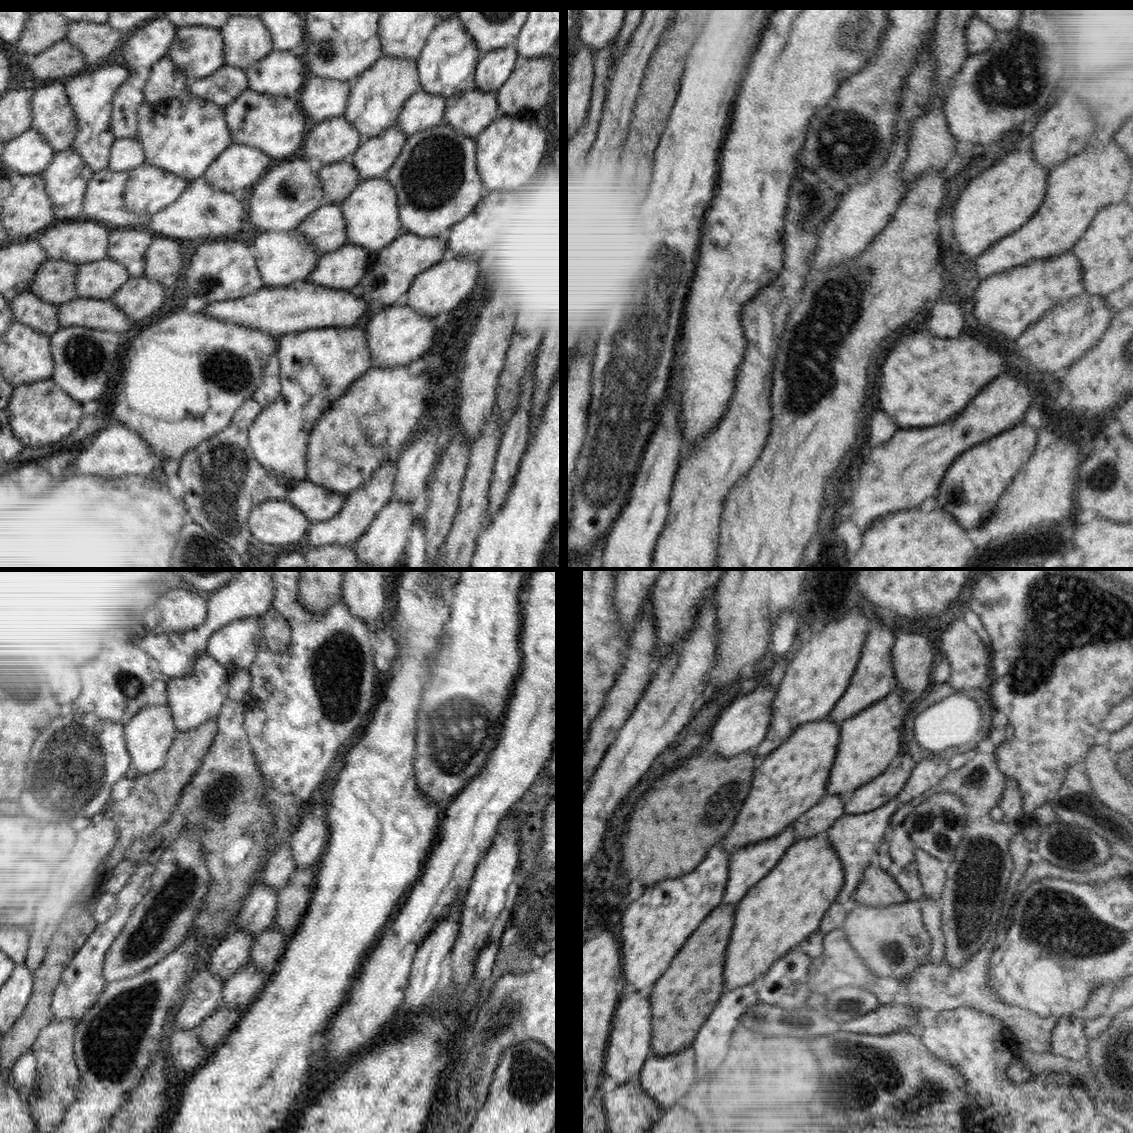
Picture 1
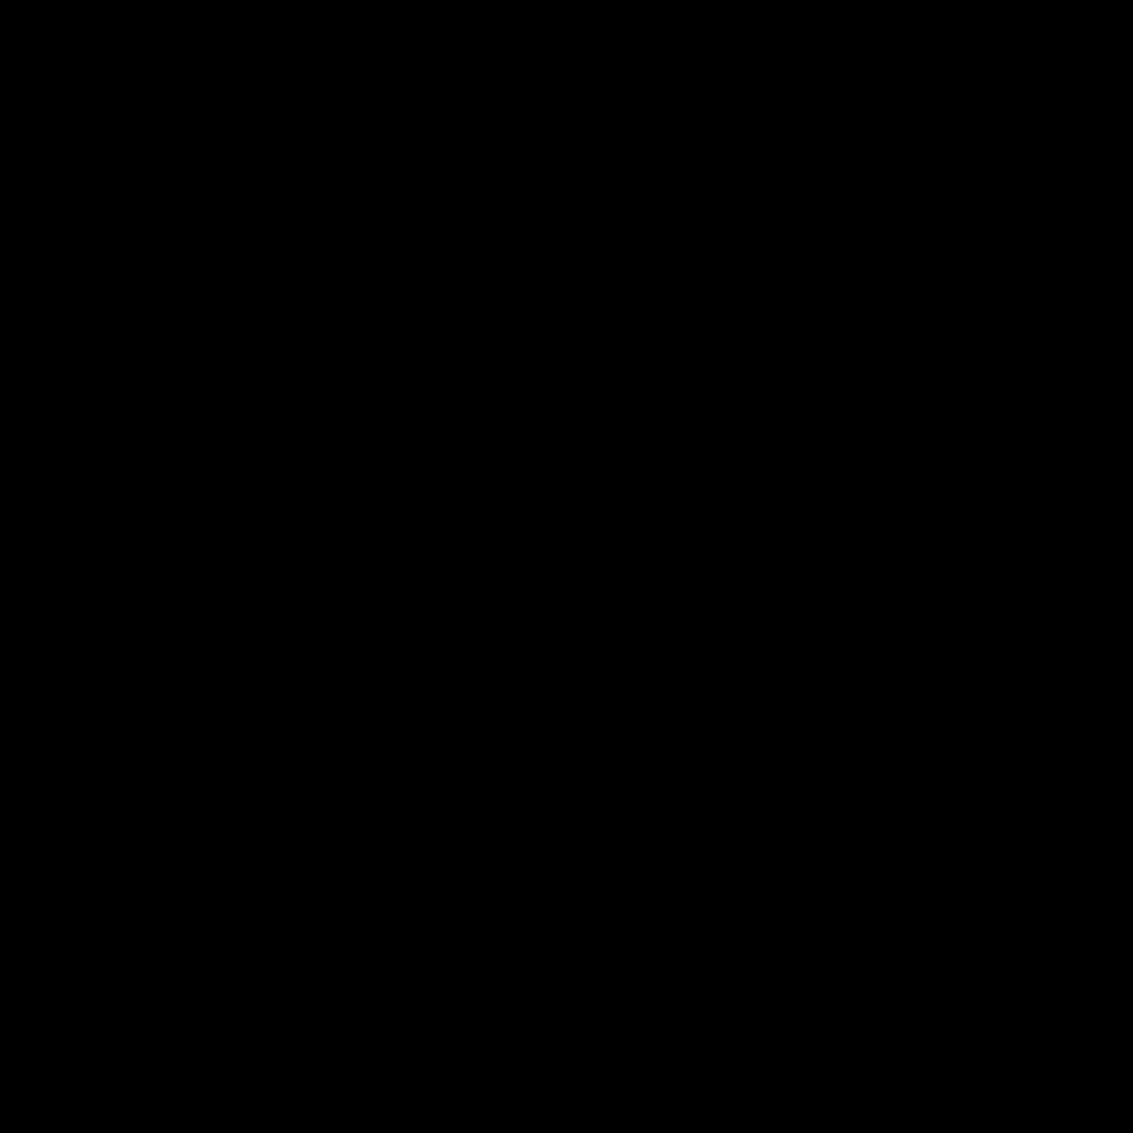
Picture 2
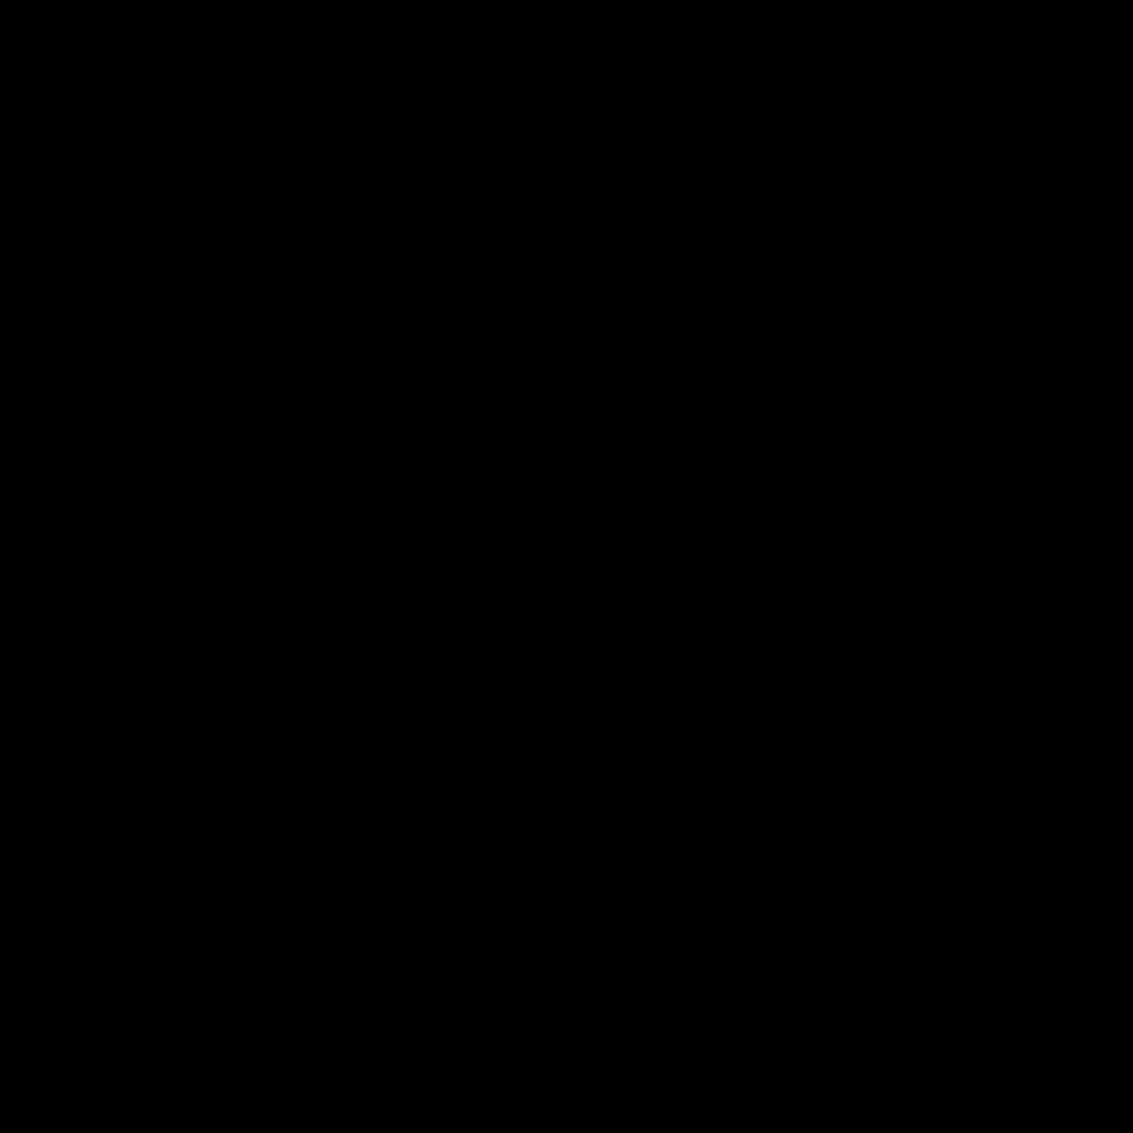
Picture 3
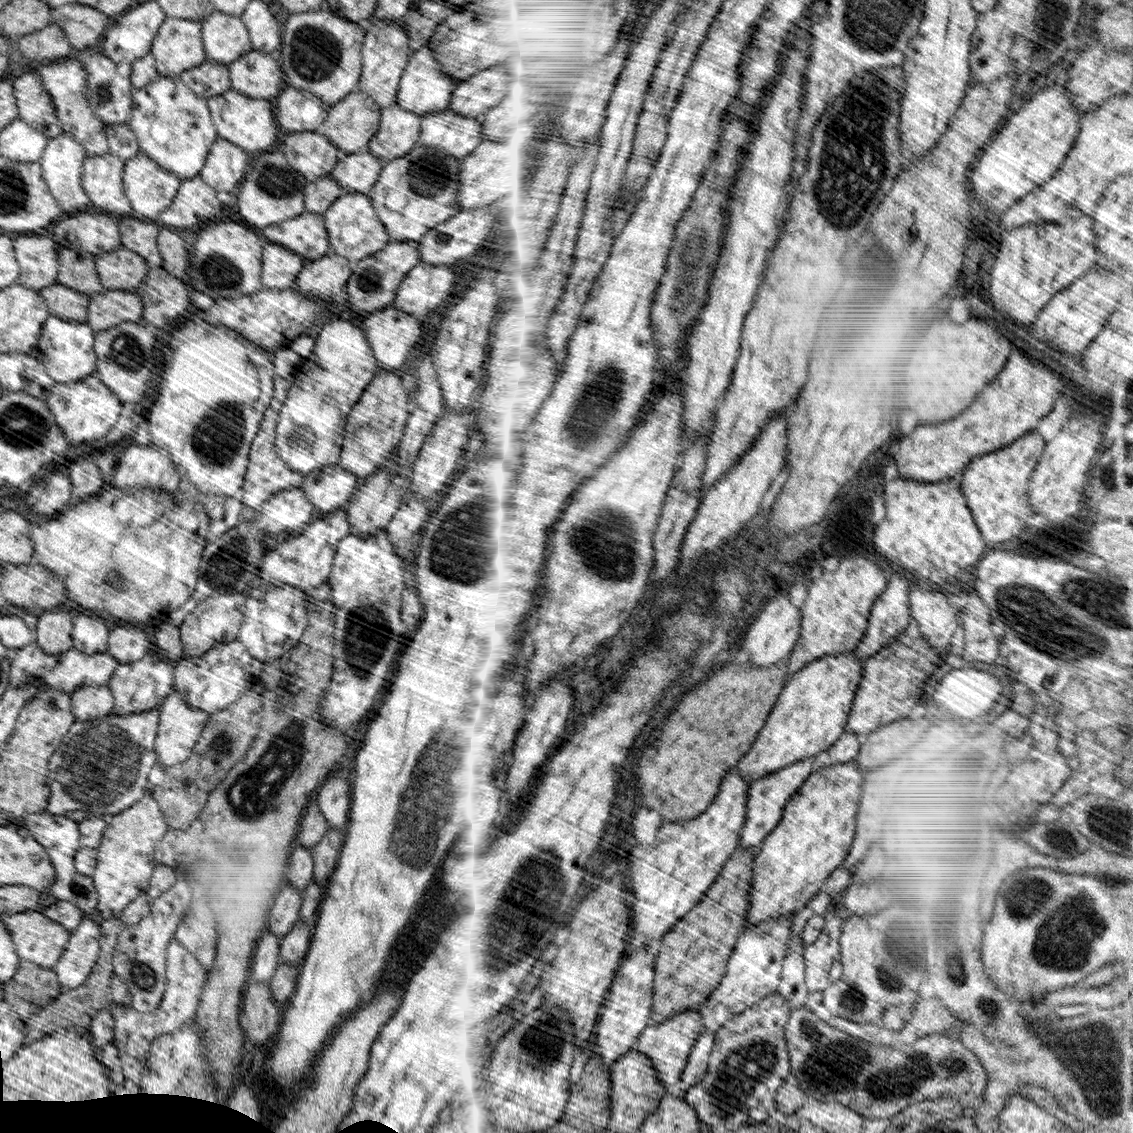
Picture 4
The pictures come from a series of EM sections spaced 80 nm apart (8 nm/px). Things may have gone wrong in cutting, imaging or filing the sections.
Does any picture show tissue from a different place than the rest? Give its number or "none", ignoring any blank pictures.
none

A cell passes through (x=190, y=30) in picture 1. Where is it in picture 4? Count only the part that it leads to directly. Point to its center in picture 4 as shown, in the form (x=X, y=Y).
(x=180, y=44)

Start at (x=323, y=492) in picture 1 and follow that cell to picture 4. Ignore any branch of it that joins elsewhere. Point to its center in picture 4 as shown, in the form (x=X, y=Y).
(x=329, y=486)

